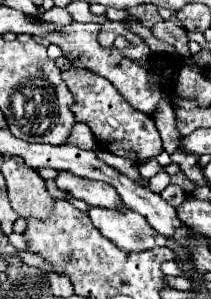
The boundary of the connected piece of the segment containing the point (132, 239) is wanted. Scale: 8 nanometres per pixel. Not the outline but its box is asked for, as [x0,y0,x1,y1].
[88,207,166,251]

